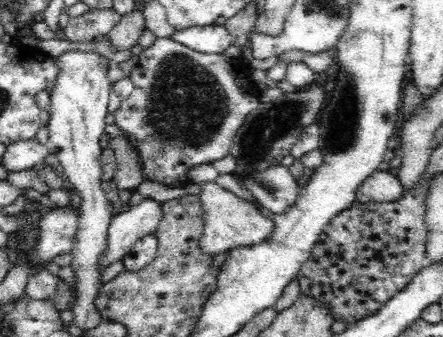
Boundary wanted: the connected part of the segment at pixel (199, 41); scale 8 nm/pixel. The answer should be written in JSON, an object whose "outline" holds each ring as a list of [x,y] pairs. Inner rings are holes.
{"outline":[[[214,25],[179,30],[172,34],[171,39],[204,54],[222,54],[235,42],[227,28]]]}

